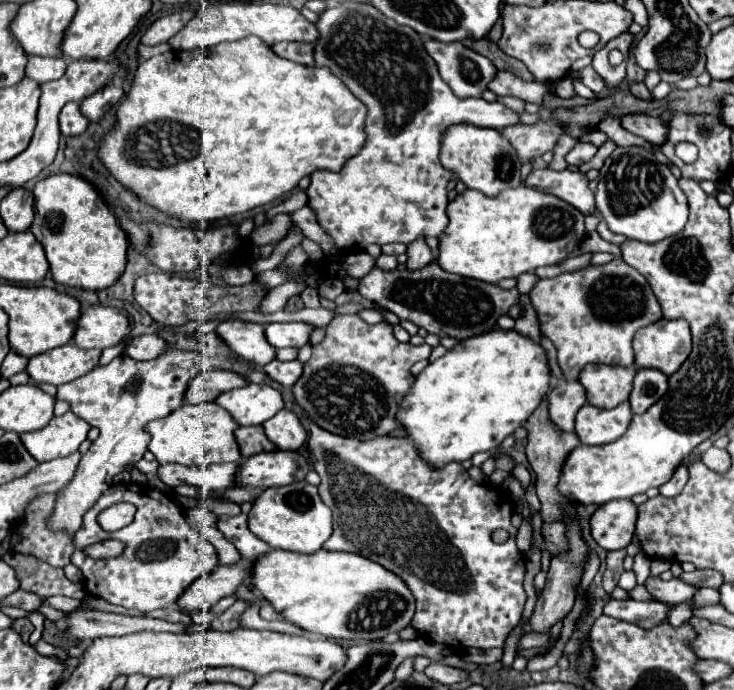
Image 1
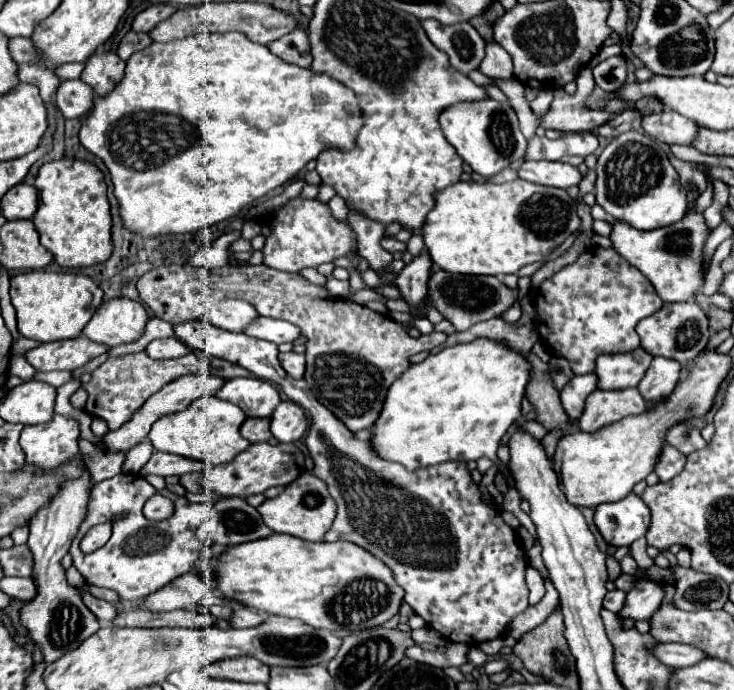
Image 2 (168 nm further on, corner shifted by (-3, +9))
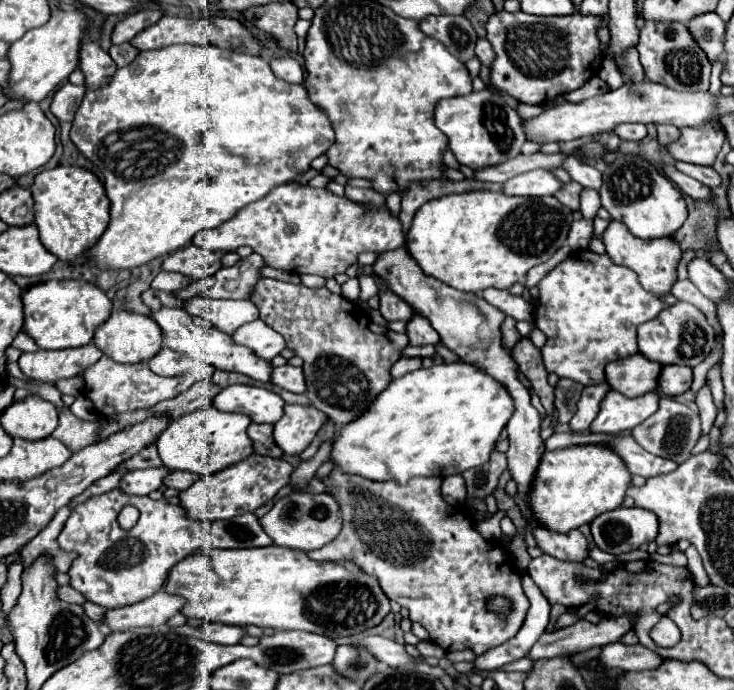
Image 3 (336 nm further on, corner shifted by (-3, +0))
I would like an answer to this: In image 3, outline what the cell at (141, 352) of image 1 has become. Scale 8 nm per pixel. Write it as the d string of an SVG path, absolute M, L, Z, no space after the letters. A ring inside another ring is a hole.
M163 348L157 356L153 356L153 360L149 360L147 366L159 376L181 376L189 370L189 358L177 356L177 352Z

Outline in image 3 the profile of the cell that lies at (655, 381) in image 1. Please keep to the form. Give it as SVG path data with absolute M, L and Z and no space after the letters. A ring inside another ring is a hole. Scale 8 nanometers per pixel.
M663 366L659 376L659 390L667 396L679 396L691 388L693 370L681 366Z

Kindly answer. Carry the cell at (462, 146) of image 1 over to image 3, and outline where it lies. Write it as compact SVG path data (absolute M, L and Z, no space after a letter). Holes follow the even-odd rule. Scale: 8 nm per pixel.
M489 88L439 100L435 106L435 124L447 136L449 148L457 162L473 170L501 164L503 160L517 156L525 144L521 118L499 94L491 92Z

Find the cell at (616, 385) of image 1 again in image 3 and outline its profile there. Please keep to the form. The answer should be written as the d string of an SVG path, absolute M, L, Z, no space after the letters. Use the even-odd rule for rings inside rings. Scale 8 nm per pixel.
M633 354L621 360L613 360L605 368L607 382L613 390L635 398L657 388L657 378L661 374L661 364L645 358L643 354Z

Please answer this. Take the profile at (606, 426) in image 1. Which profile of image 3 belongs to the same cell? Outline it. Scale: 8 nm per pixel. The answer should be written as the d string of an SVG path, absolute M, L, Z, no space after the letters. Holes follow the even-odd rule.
M611 390L601 402L601 410L591 424L591 432L617 434L623 430L631 430L657 412L659 398L661 396L657 392L649 392L637 398L627 398L621 392Z

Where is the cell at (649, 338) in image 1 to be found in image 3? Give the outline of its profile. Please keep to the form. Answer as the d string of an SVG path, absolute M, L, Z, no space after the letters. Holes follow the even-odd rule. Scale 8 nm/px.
M677 302L663 308L653 320L639 326L639 352L659 364L683 364L695 368L701 364L715 344L715 332L705 314L689 302Z

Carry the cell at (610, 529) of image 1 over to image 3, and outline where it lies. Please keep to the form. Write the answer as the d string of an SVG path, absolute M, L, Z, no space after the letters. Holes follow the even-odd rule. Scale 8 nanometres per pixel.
M615 508L597 516L591 522L595 544L609 554L623 554L637 550L641 544L655 540L659 520L651 510L643 508Z

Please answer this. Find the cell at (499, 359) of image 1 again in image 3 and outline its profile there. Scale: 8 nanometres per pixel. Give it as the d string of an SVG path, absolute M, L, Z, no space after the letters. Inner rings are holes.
M439 364L431 368L419 368L393 380L373 404L355 420L347 422L341 432L333 438L331 462L343 474L355 474L373 482L393 480L405 484L415 476L451 476L461 474L477 464L489 460L501 430L505 428L509 416L513 414L513 400L503 384L497 384L487 374L481 374L471 364Z

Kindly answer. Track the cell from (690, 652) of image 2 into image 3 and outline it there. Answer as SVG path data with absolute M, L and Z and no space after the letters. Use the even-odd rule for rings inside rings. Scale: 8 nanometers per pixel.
M611 642L601 648L599 664L609 670L649 670L657 668L661 664L661 656L655 652L649 652L649 648L643 648L641 644L625 646L621 642Z

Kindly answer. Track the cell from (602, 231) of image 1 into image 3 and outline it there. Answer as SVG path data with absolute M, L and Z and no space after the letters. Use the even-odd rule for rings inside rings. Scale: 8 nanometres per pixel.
M593 219L575 220L572 222L567 243L573 252L579 249L587 249L593 235Z

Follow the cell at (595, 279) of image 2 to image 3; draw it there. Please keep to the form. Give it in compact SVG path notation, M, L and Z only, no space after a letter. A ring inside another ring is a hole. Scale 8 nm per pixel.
M577 250L577 252L571 252L561 264L557 264L553 270L549 270L541 282L537 284L541 296L539 296L539 304L535 306L535 326L547 336L547 344L543 346L543 362L545 362L545 368L547 372L553 372L557 374L559 378L569 378L569 380L575 380L583 386L593 386L593 384L601 384L605 382L605 364L613 362L613 360L619 360L619 358L625 358L625 356L631 356L637 352L637 326L647 322L647 320L653 320L661 310L663 310L663 300L647 290L643 290L643 286L639 284L637 280L637 274L633 270L629 270L627 266L617 266L611 262L611 258L607 254L599 256L591 250Z

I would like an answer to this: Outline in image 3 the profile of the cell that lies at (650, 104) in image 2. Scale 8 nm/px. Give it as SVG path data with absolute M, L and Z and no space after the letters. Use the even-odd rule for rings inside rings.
M665 124L657 126L657 140L659 140L661 146L669 146L669 144L675 142L677 138L679 138L679 130L677 130L677 128L665 126Z

